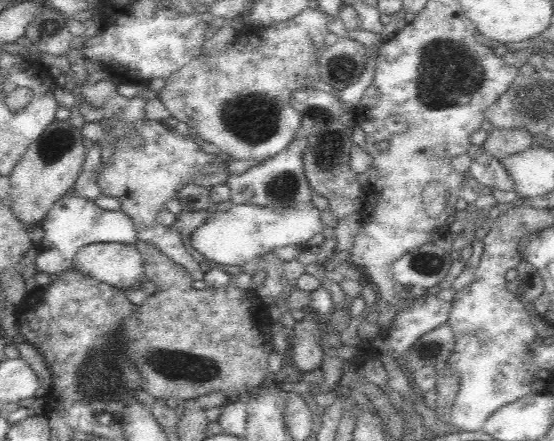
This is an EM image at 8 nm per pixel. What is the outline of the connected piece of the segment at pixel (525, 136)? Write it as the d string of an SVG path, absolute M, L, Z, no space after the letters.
M524 127L517 129L494 128L483 143L485 155L501 160L533 145L533 135Z

